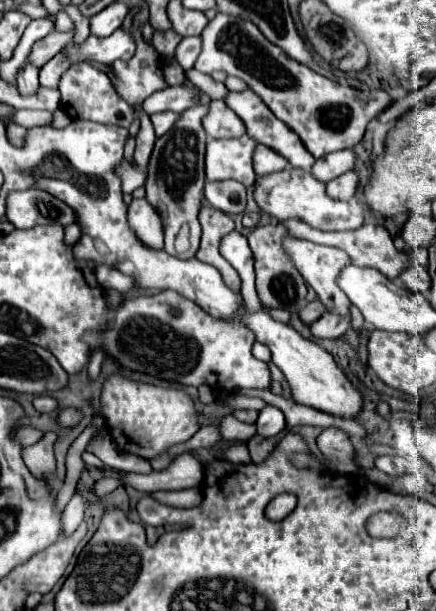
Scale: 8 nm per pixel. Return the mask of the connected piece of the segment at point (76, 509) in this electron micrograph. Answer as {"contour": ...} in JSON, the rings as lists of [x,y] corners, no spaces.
{"contour":[[[75,493],[63,513],[63,519],[65,519],[63,523],[69,523],[65,525],[65,537],[71,535],[79,527],[79,523],[83,521],[83,513],[85,513],[85,497],[81,493]]]}

